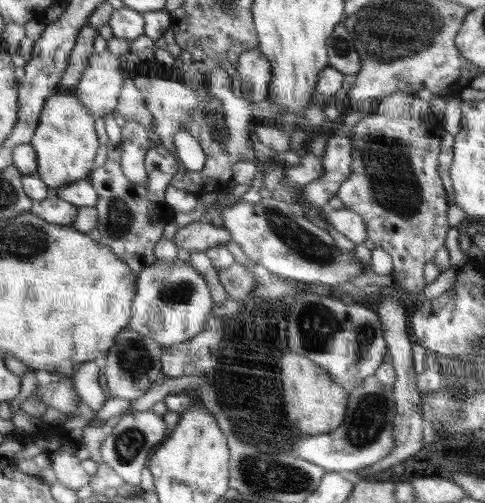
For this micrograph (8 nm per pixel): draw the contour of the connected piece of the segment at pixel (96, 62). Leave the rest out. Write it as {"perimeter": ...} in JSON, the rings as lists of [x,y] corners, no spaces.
{"perimeter":[[[105,50],[103,52],[94,52],[89,57],[87,68],[81,75],[79,85],[76,87],[76,97],[95,120],[111,114],[114,106],[117,106],[119,95],[123,89],[122,79],[124,74],[129,79],[133,79],[137,74],[136,68],[139,62],[139,56],[131,52],[116,55]]]}

